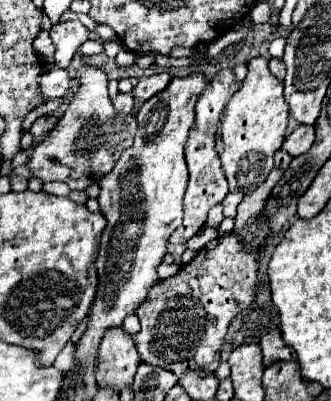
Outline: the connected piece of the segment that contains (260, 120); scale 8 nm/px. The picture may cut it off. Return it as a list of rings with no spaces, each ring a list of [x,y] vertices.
[[[252,58],[248,62],[248,76],[228,102],[220,120],[222,144],[218,146],[218,156],[230,184],[230,192],[252,192],[258,184],[266,180],[274,166],[274,152],[280,150],[286,138],[286,126],[288,104],[282,96],[282,82],[270,74],[268,62],[264,58]]]

